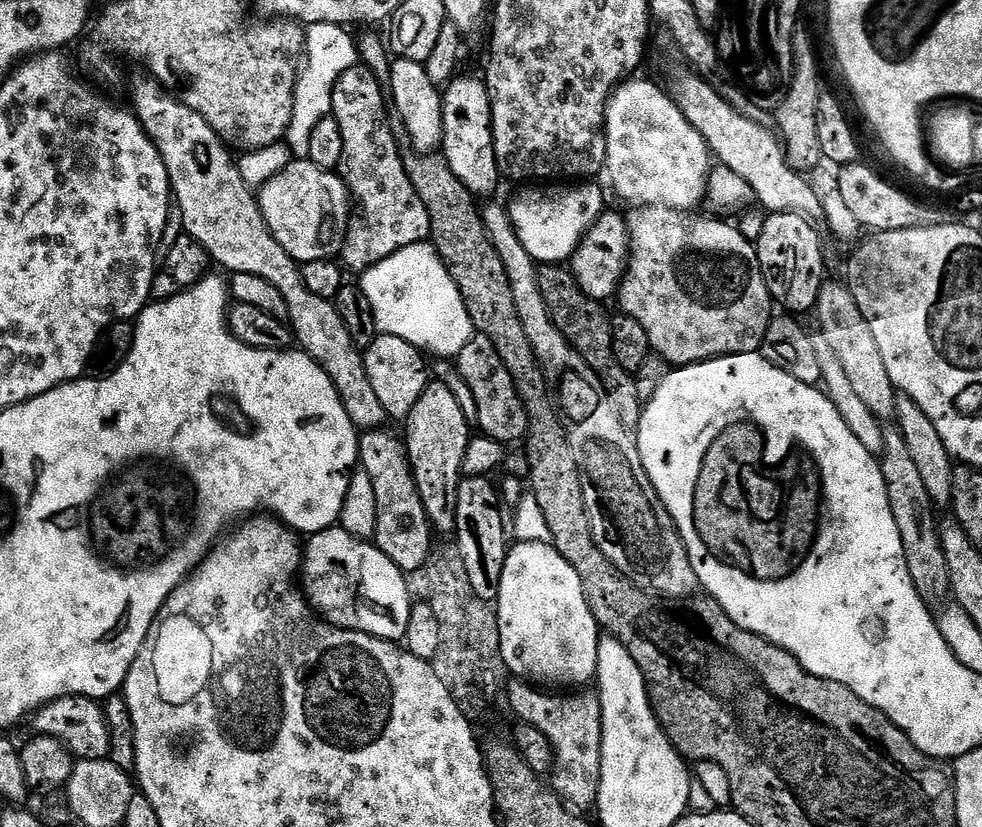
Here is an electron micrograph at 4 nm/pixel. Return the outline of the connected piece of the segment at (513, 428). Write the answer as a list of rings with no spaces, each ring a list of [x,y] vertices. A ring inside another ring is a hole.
[[[479,334],[473,335],[472,340],[462,346],[454,364],[472,395],[476,420],[480,423],[481,430],[488,435],[485,437],[505,446],[511,446],[515,440],[523,441],[528,434],[528,413],[524,411],[524,403],[520,400],[514,378],[510,378],[510,370],[506,370],[494,342]]]

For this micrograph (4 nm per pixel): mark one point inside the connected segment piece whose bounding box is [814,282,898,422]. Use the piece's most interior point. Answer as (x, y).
(841, 324)

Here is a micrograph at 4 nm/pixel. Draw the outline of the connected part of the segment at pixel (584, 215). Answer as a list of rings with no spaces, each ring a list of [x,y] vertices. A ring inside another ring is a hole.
[[[560,182],[555,186],[524,186],[507,205],[508,217],[514,230],[526,246],[532,259],[544,266],[556,266],[567,261],[580,239],[595,224],[601,212],[605,211],[604,196],[596,184],[588,182]]]

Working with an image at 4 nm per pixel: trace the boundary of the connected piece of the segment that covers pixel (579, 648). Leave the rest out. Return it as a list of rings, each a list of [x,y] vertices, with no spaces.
[[[513,543],[508,549],[508,557],[504,560],[504,569],[500,574],[500,588],[496,591],[494,601],[494,618],[498,622],[498,630],[500,631],[500,657],[504,660],[504,667],[509,673],[512,672],[521,681],[527,682],[533,686],[548,686],[544,684],[557,684],[557,689],[568,690],[571,684],[589,684],[593,683],[596,675],[596,667],[598,666],[598,646],[602,629],[597,624],[594,614],[588,605],[588,599],[584,593],[582,586],[582,578],[578,578],[578,570],[574,570],[574,566],[570,566],[570,562],[566,562],[566,558],[562,558],[562,554],[558,554],[558,550],[553,548],[551,544],[522,544]]]

